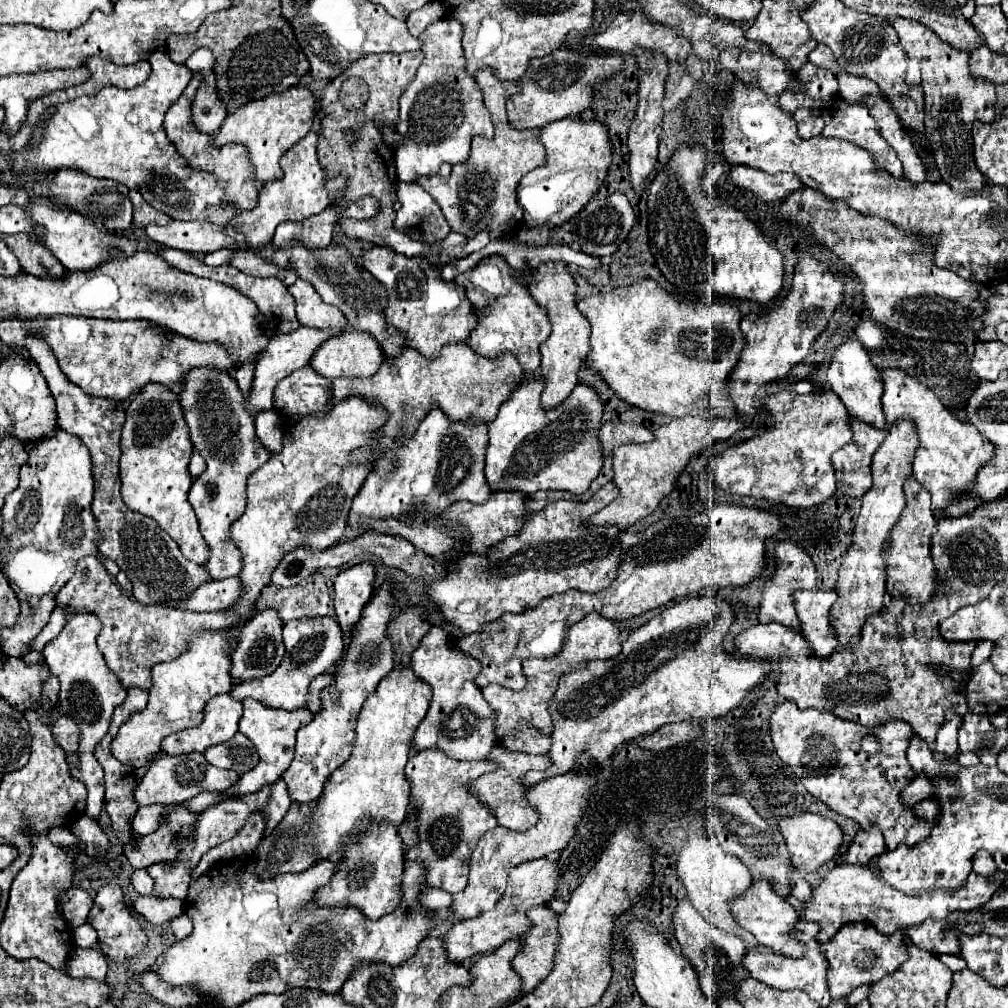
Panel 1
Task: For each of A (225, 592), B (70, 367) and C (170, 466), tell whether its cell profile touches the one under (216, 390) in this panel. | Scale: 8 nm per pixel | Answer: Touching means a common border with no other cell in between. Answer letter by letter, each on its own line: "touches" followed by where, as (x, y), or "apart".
A: touches (226, 578)
B: touches (201, 366)
C: touches (198, 522)

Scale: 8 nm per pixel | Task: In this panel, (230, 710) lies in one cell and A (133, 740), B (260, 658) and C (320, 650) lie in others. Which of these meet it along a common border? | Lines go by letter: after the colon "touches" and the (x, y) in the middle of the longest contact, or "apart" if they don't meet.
A: touches (192, 726)
B: apart
C: touches (234, 698)

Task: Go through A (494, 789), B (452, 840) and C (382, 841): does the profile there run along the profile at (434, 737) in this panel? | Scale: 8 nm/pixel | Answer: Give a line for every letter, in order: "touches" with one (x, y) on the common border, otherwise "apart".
A: touches (491, 749)
B: touches (449, 755)
C: touches (428, 704)

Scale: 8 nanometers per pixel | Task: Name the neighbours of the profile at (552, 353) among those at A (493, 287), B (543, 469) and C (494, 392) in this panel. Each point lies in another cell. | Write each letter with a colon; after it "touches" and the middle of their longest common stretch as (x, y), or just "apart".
A: touches (547, 318)
B: touches (557, 405)
C: apart

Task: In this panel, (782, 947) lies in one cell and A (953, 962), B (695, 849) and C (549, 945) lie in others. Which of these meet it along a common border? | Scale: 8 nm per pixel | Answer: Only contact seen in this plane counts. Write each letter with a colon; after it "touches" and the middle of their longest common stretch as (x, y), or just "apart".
A: apart
B: touches (739, 924)
C: apart

